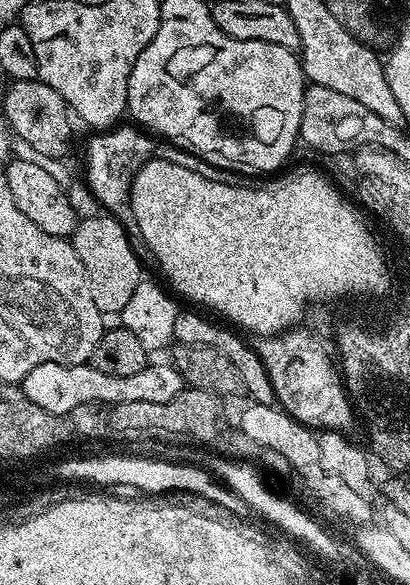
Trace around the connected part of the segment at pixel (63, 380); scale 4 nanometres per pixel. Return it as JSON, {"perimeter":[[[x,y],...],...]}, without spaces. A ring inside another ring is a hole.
{"perimeter":[[[42,362],[24,375],[22,389],[26,398],[35,406],[42,406],[47,412],[65,408],[70,412],[86,402],[96,404],[121,404],[122,402],[170,402],[179,392],[184,391],[186,383],[180,372],[171,363],[149,363],[148,367],[130,374],[130,378],[114,378],[114,374],[102,374],[102,370],[87,364],[59,364]]]}

